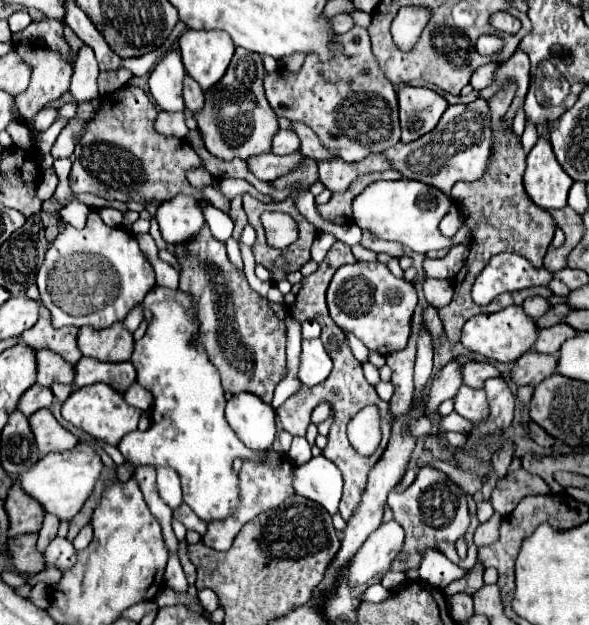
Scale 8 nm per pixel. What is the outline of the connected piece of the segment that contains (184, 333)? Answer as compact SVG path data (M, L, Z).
M154 286L146 298L144 306L152 312L152 322L146 330L146 334L134 344L132 352L132 364L138 374L138 384L144 386L154 394L154 408L152 408L152 426L146 432L134 430L126 434L118 450L122 456L134 464L134 466L168 466L178 472L182 480L182 492L184 492L184 502L202 518L204 522L212 520L222 520L230 516L238 504L240 504L240 490L238 490L238 474L232 468L234 458L254 458L262 460L266 452L252 452L246 448L238 436L232 432L224 418L224 390L220 386L220 376L218 370L210 364L206 350L196 342L198 336L198 314L194 312L194 302L192 296L186 296L180 288L170 290L164 286Z

